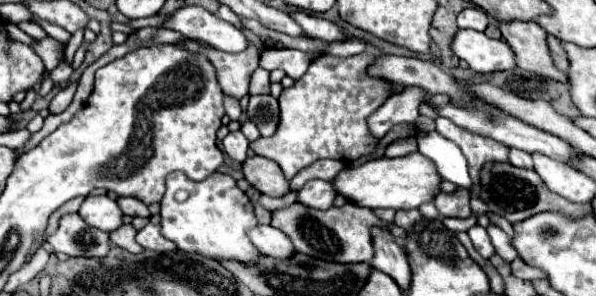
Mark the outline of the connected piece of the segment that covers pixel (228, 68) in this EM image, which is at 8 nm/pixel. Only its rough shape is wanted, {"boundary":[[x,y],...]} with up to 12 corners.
{"boundary":[[192,39],[182,49],[206,55],[226,95],[248,95],[260,49],[240,53],[216,51]]}

